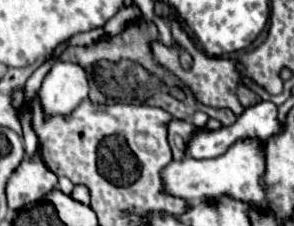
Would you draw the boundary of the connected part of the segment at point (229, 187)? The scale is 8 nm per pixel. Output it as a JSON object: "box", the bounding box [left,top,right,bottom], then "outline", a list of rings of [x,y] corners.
{"box":[161,138,267,206],"outline":[[[243,138],[237,140],[229,150],[217,158],[207,158],[207,160],[195,160],[193,156],[185,156],[179,162],[171,162],[161,178],[165,178],[165,188],[169,194],[185,198],[189,204],[197,204],[203,198],[221,198],[229,196],[235,200],[241,200],[251,206],[265,206],[267,196],[265,196],[265,144],[259,138]]]}

